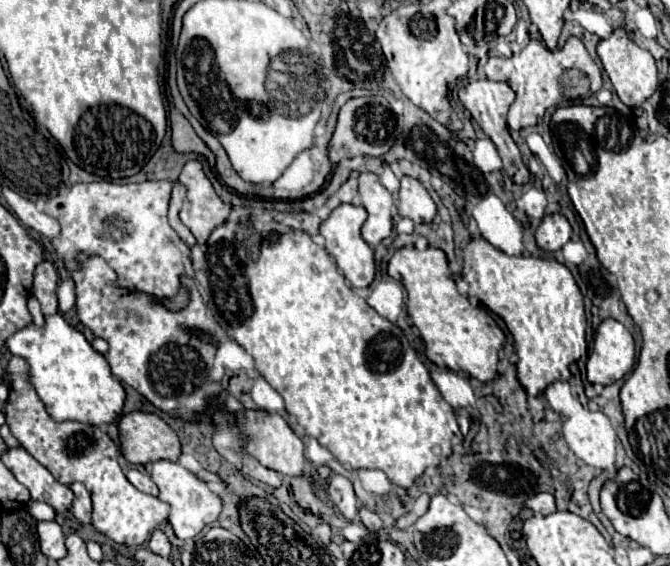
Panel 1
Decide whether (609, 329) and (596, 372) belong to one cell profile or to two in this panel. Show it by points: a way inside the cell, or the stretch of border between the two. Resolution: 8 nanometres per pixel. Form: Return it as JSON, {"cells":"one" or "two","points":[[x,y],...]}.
{"cells":"one","points":[[602,376]]}

